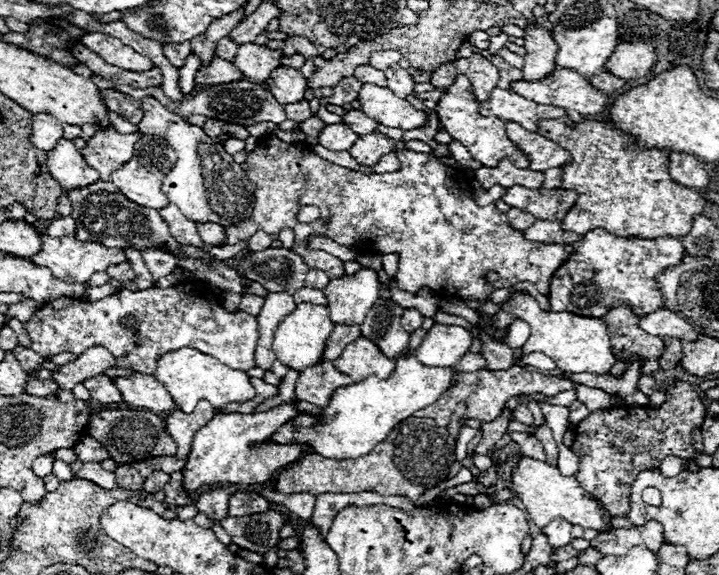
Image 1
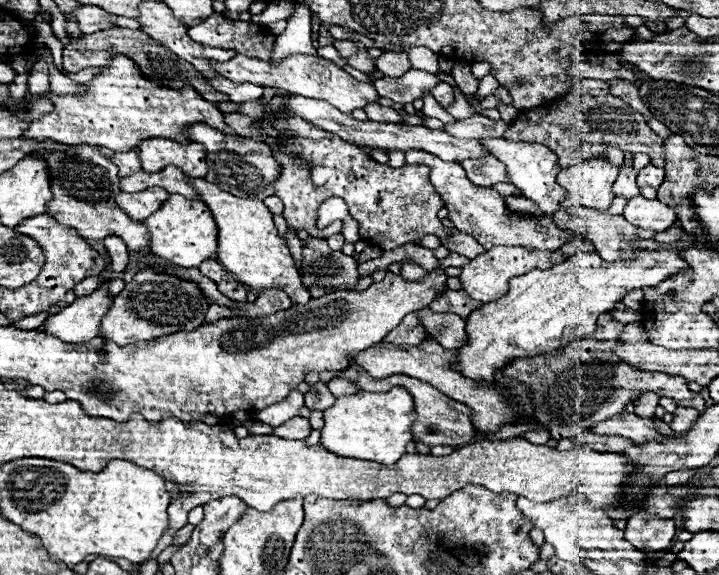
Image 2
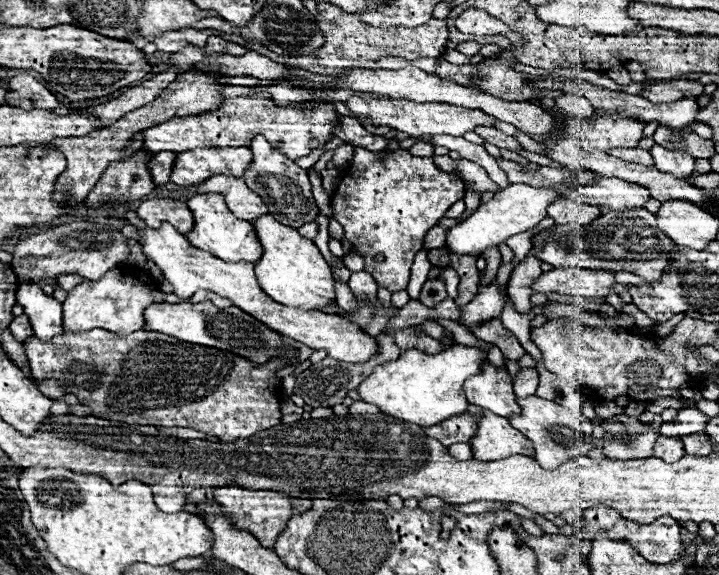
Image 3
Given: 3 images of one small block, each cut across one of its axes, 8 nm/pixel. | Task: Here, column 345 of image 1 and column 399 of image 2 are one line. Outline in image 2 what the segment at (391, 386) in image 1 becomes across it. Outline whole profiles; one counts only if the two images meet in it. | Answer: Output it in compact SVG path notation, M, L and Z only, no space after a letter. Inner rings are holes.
M392 388L388 392L356 392L336 398L334 406L324 410L324 428L320 430L320 446L344 458L372 460L380 464L394 464L406 454L406 444L412 438L412 420L416 420L414 402L406 388Z

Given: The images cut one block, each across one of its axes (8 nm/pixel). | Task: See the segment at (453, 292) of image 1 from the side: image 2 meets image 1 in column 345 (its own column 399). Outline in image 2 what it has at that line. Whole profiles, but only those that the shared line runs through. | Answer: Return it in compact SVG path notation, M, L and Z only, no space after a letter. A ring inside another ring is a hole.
M272 118L268 122L260 120L256 126L282 146L282 150L272 148L272 156L282 166L282 172L278 180L272 182L272 188L274 194L284 202L282 216L290 228L306 230L312 238L328 238L342 232L344 224L340 220L332 222L324 230L316 228L316 212L320 202L332 196L340 196L346 200L350 216L360 224L360 238L382 250L390 250L402 244L420 244L420 240L428 234L444 238L456 232L454 228L442 226L438 220L438 210L444 208L444 200L430 184L428 166L404 164L402 168L390 168L388 164L378 164L362 148L356 148L354 144L348 144L300 118ZM316 164L334 168L340 180L328 180L322 186L314 186L310 168Z

